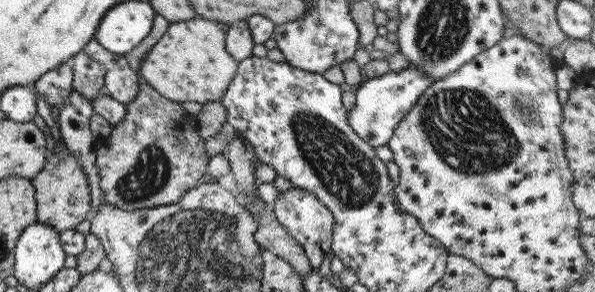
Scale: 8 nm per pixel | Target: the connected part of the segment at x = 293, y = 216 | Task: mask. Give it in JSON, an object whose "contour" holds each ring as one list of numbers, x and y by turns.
{"contour":[[292,186,290,189,279,192,271,209,277,222,303,249,308,264,313,270,317,270,326,252,330,252,333,214,327,210,327,206,323,206,315,194]]}

